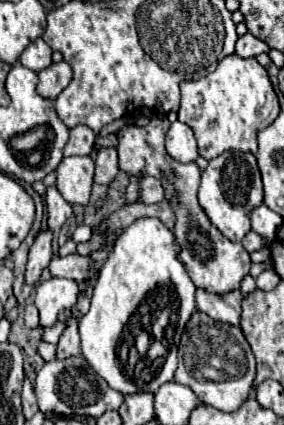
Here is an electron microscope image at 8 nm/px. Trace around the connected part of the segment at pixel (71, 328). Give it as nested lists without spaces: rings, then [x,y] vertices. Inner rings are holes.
[[[76,310],[70,312],[66,320],[66,328],[60,336],[58,342],[58,358],[68,358],[68,356],[78,356],[80,354],[80,334],[78,334],[78,316]]]

